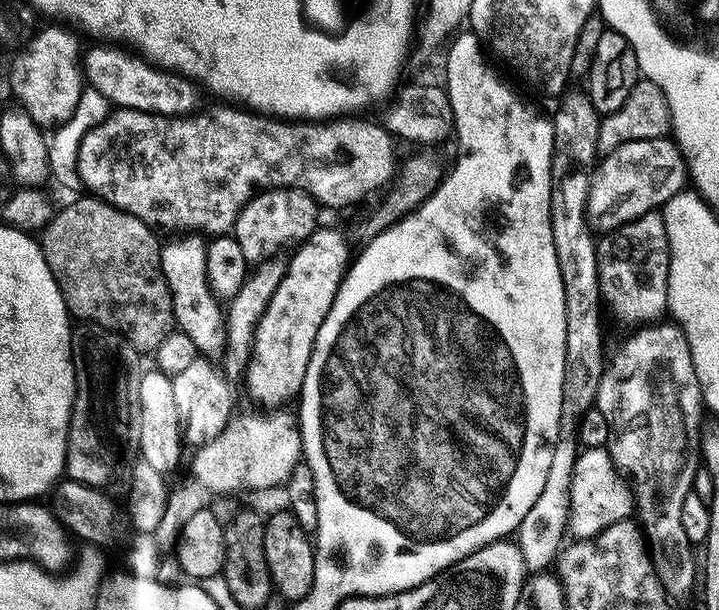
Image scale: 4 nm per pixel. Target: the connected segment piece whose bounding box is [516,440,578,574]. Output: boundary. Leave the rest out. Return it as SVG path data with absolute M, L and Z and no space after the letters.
M561 441L556 445L554 459L550 462L550 472L546 476L546 483L542 493L538 496L538 501L530 508L528 514L523 518L517 529L517 540L524 556L527 571L532 574L543 573L551 561L555 561L556 553L560 545L557 546L564 537L564 531L567 529L568 513L570 507L570 488L571 478L575 470L578 448L567 442Z

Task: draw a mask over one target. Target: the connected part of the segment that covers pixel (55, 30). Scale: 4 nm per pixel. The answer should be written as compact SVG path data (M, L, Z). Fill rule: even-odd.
M53 25L35 31L15 56L10 68L10 86L21 103L21 109L36 124L45 127L59 126L71 118L84 89L78 34L63 25Z

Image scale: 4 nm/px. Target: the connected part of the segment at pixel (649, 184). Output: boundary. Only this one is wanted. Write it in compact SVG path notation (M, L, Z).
M663 136L626 141L601 159L602 164L595 167L590 179L590 185L600 194L588 198L586 206L589 223L597 233L610 234L634 218L663 207L674 194L685 189L687 159L682 158L679 148L668 139Z

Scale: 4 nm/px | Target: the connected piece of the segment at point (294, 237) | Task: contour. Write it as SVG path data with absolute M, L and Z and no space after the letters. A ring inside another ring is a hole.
M269 187L260 190L246 202L238 214L234 235L242 246L242 254L250 262L259 262L277 255L279 248L287 244L299 245L308 239L318 227L316 221L318 205L313 196L298 187Z

